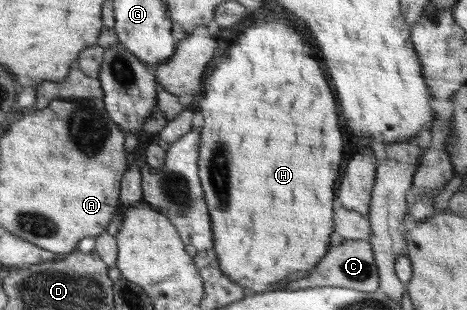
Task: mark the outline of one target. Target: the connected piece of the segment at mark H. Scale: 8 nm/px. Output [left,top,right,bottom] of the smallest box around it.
[197,16,344,294]

